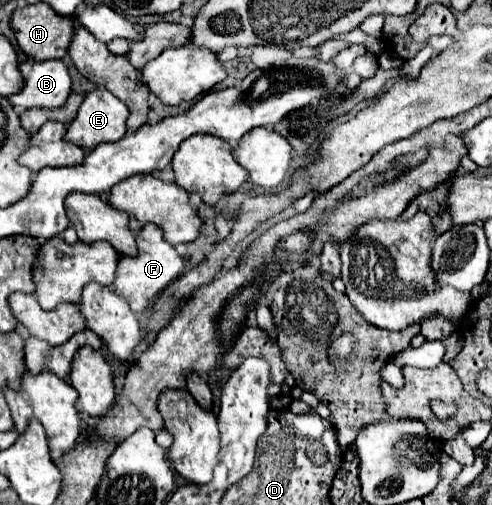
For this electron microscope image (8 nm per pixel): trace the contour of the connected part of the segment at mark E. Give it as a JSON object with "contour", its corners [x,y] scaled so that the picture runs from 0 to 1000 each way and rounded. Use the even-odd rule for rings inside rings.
{"contour":[[[183,180],[130,275],[171,299],[187,299],[199,283],[244,279],[256,267],[260,228],[260,212],[224,180]]]}

